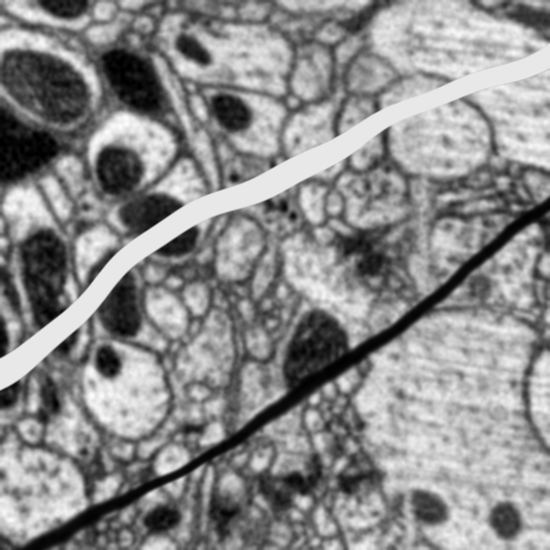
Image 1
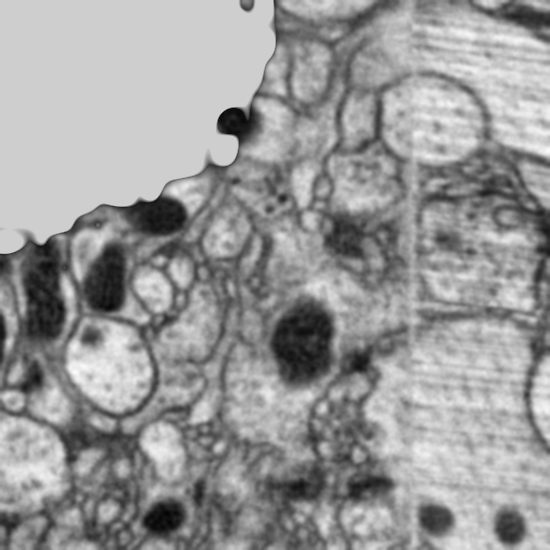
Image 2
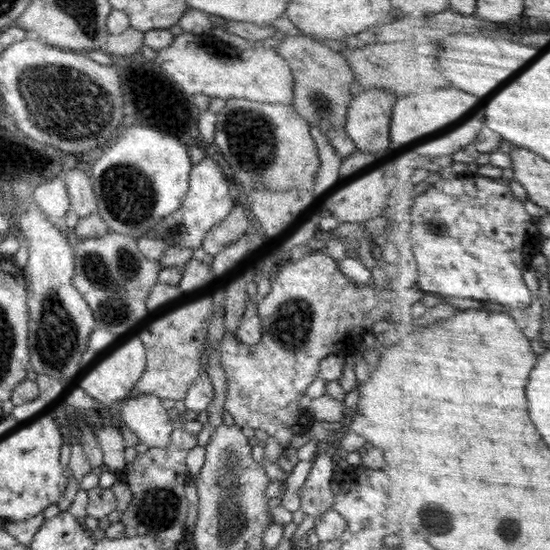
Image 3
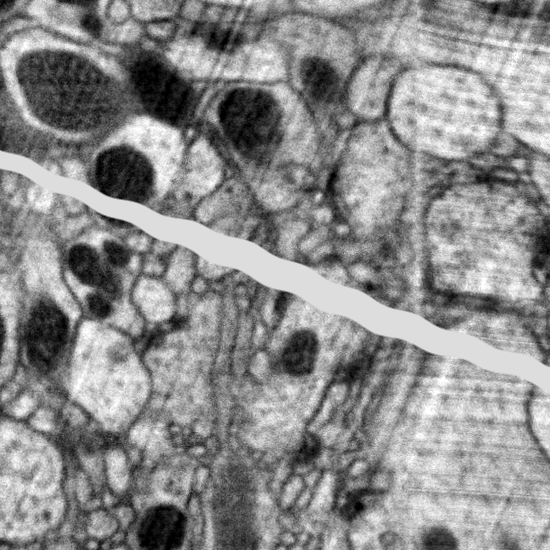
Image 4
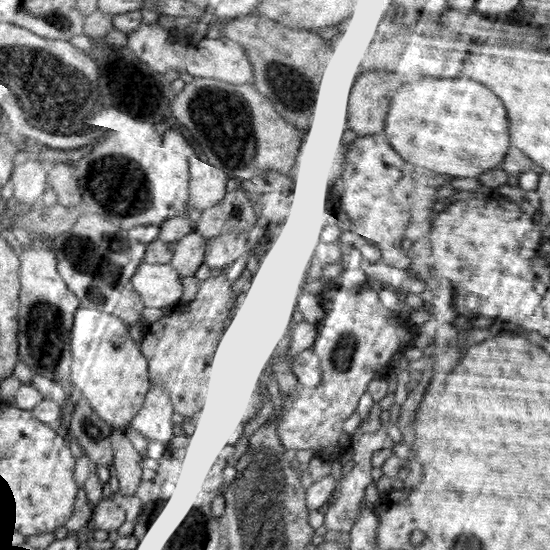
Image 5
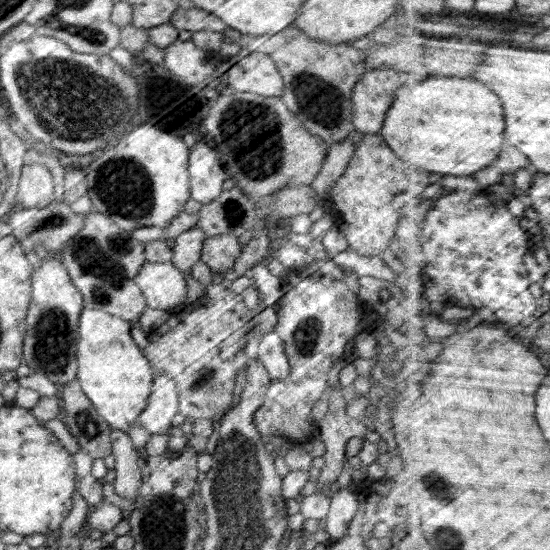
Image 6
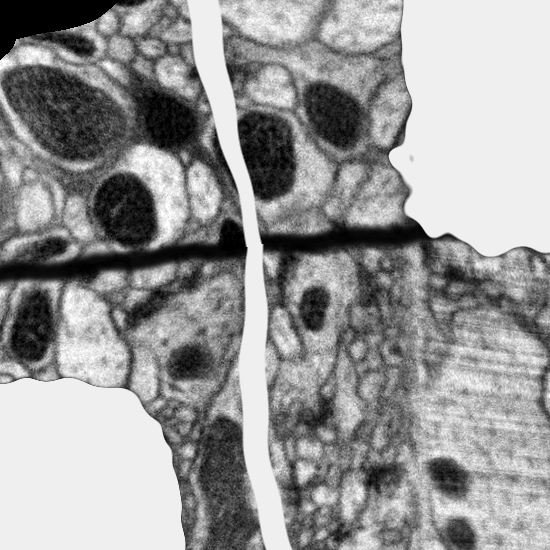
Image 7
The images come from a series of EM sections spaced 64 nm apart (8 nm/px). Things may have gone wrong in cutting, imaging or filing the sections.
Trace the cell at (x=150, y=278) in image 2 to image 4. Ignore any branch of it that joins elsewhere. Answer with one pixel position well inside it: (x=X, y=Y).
(x=154, y=299)

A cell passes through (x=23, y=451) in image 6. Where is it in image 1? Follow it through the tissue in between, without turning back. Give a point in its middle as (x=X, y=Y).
(x=31, y=501)

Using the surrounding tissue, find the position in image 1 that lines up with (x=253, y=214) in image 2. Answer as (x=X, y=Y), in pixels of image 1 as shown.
(x=265, y=233)

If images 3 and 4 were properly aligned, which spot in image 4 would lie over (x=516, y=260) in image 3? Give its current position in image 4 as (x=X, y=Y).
(x=529, y=258)

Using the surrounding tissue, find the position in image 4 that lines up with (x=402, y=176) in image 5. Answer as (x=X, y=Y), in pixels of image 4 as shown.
(x=400, y=161)

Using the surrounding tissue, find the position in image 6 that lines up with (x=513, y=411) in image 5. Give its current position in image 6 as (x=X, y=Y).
(x=491, y=402)

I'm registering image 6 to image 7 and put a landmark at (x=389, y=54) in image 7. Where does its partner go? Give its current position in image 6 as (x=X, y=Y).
(x=371, y=44)

